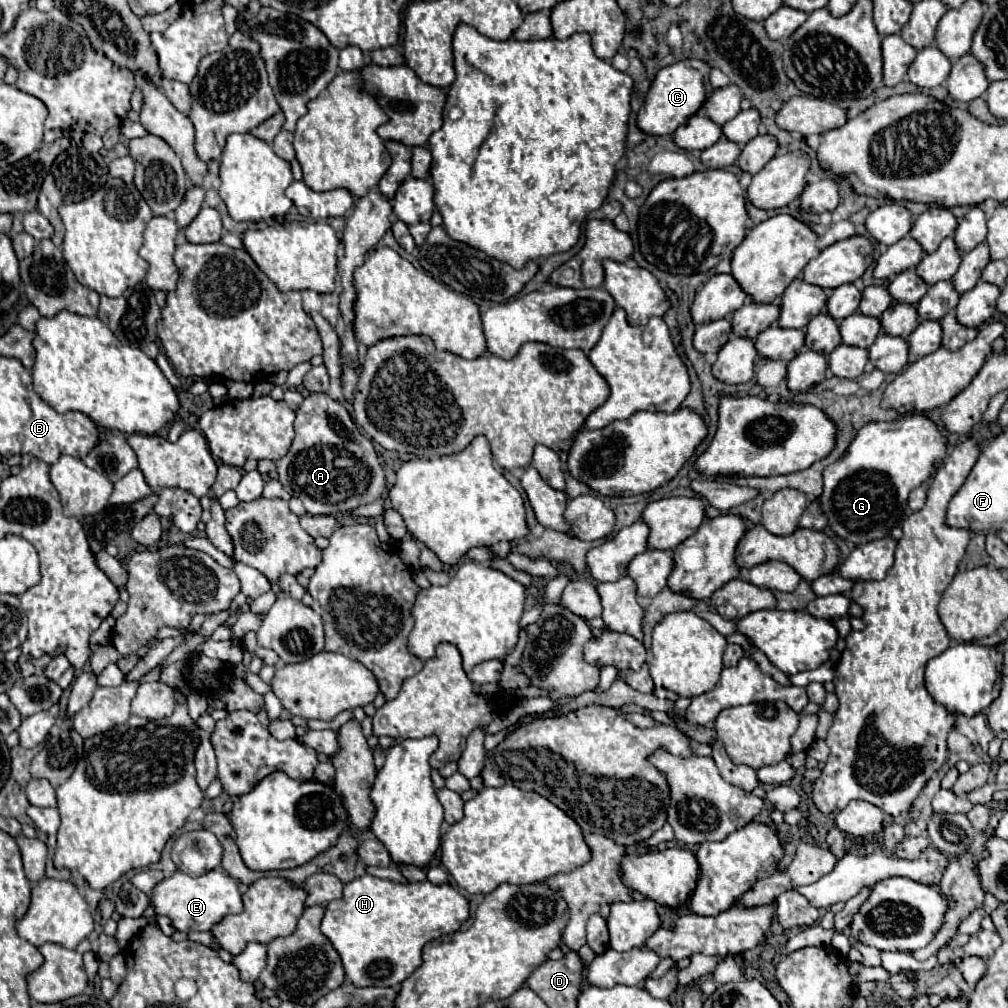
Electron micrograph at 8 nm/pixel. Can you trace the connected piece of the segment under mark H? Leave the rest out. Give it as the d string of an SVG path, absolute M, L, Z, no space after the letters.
M362 875L344 885L342 899L326 905L326 915L322 919L322 933L332 941L340 959L344 963L346 979L358 987L378 985L378 987L398 987L422 965L422 949L432 939L452 935L470 917L470 901L452 883L434 885L428 879L416 883L394 883L390 879L378 879L372 875Z

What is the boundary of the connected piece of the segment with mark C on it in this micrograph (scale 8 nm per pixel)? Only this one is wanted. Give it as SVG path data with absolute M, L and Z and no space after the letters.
M684 59L658 71L644 105L638 111L638 127L648 135L672 135L682 123L686 123L706 101L706 75L710 65L700 59Z

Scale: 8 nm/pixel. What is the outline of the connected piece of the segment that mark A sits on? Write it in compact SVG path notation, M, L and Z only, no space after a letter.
M310 393L296 409L294 443L276 463L282 487L298 497L310 515L336 515L368 505L386 491L386 477L378 453L350 419L348 409L326 393Z

